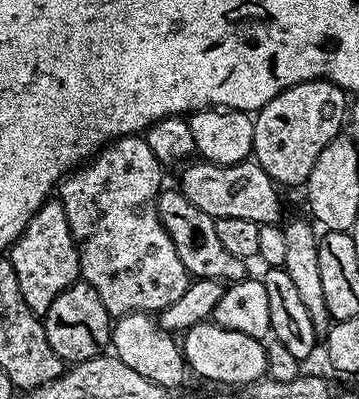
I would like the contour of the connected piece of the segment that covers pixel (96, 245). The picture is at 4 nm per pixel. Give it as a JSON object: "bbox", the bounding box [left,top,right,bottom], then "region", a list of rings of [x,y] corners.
{"bbox":[57,134,191,318],"region":[[[130,134],[127,136],[118,136],[117,139],[110,141],[97,155],[86,161],[81,167],[68,173],[57,187],[61,205],[71,228],[73,241],[79,246],[78,256],[81,263],[80,279],[84,283],[89,284],[91,290],[95,290],[95,294],[99,294],[99,302],[103,302],[103,306],[109,312],[110,317],[120,318],[132,312],[158,314],[173,303],[179,301],[179,298],[188,290],[191,283],[191,275],[184,268],[183,262],[179,260],[179,254],[176,253],[172,239],[168,236],[168,232],[164,229],[164,226],[160,224],[160,218],[157,217],[157,197],[164,185],[162,183],[163,171],[165,170],[161,161],[155,158],[155,154],[152,153],[145,138],[139,134]]]}

